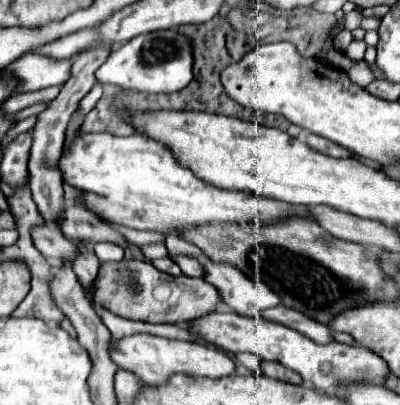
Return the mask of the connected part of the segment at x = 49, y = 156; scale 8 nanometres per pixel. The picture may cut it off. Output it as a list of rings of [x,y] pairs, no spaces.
[[[105,43],[81,51],[73,61],[71,79],[63,85],[61,93],[53,99],[53,103],[43,113],[39,113],[39,121],[33,129],[35,141],[33,141],[31,155],[29,155],[29,189],[33,193],[35,205],[41,209],[47,223],[55,223],[55,219],[57,219],[59,211],[63,211],[63,203],[65,203],[63,201],[63,181],[61,181],[61,173],[57,171],[57,157],[61,157],[61,151],[63,151],[63,139],[65,139],[67,123],[71,119],[71,113],[79,107],[79,101],[95,85],[93,73],[109,57],[109,53],[111,53],[111,45],[105,45]]]

